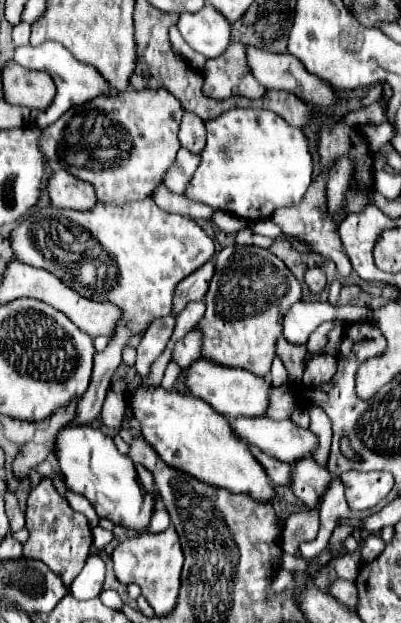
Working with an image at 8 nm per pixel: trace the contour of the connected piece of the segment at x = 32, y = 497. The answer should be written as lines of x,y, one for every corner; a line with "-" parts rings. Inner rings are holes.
43,478
31,490
31,494
27,498
25,516
27,516
29,540
25,542
23,554
45,562
67,586
71,586
75,576
85,566
85,560
89,556
89,548
93,544
93,536
91,536
91,528
87,524
87,518
69,506
69,502
55,490
51,478

